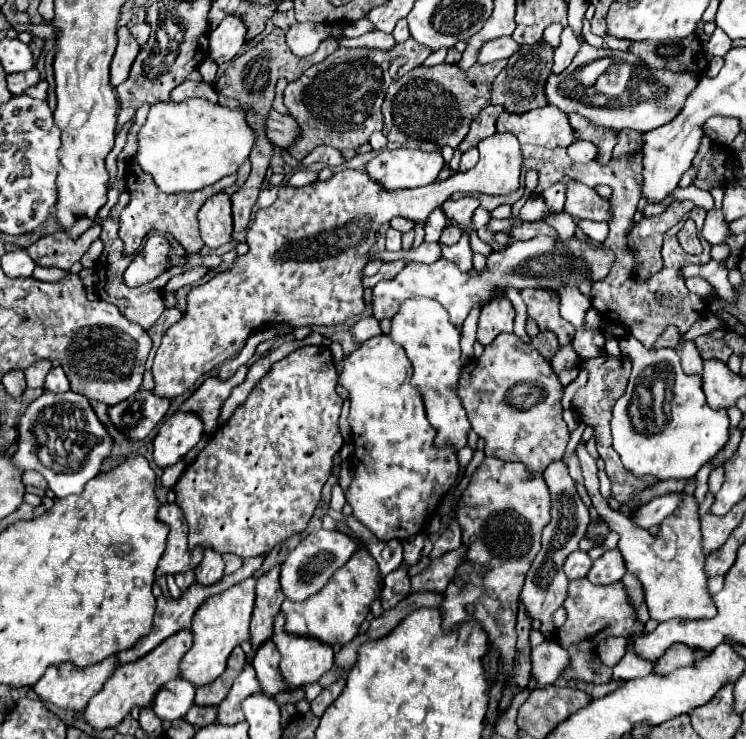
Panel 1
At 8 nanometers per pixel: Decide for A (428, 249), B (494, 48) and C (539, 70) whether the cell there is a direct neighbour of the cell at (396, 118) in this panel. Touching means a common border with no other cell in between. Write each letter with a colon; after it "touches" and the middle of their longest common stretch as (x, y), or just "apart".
A: apart
B: touches (490, 61)
C: touches (494, 79)

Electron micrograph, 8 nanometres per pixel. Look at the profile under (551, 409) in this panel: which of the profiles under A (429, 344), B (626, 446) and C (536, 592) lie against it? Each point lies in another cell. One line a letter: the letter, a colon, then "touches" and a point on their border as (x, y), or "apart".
A: touches (461, 400)
B: apart
C: touches (551, 463)

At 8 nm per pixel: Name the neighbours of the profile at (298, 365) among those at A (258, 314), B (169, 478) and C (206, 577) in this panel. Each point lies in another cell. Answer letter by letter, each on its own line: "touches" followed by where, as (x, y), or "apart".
A: apart
B: touches (179, 476)
C: touches (213, 550)

